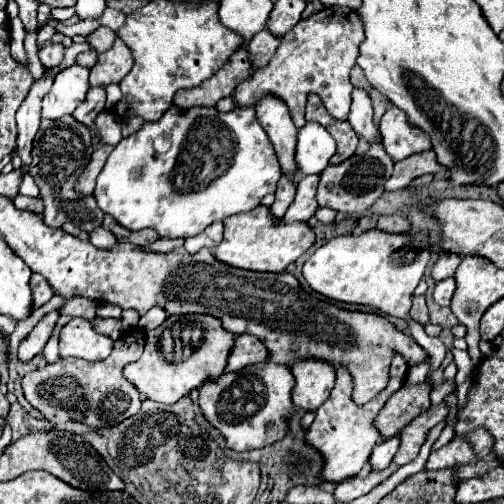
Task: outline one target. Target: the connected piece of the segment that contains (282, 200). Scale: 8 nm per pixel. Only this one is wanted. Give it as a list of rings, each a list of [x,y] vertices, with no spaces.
[[[284,175],[284,177],[278,181],[276,199],[274,199],[274,203],[272,203],[272,209],[274,209],[274,211],[270,211],[270,215],[272,215],[272,219],[274,219],[274,221],[278,221],[278,219],[282,219],[282,217],[284,217],[286,209],[290,207],[292,199],[294,199],[294,193],[296,193],[294,183]]]

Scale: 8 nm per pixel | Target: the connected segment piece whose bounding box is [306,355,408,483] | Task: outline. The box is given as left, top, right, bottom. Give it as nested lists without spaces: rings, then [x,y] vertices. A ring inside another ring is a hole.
[[[394,355],[392,367],[390,367],[390,381],[388,381],[386,389],[380,391],[380,395],[376,395],[374,401],[370,401],[366,405],[356,405],[350,397],[352,395],[352,377],[346,369],[338,369],[336,385],[334,385],[330,397],[316,411],[316,419],[306,433],[306,443],[312,445],[324,459],[320,479],[330,481],[330,483],[340,483],[344,479],[356,477],[358,471],[368,463],[372,449],[380,441],[380,433],[372,425],[372,419],[378,415],[378,411],[384,407],[384,403],[390,399],[390,395],[396,393],[404,385],[406,371],[408,371],[408,367],[406,367],[404,359],[400,355]]]

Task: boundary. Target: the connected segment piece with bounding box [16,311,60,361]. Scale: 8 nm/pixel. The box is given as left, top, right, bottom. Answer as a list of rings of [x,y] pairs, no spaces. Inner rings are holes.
[[[50,311],[48,315],[42,317],[42,321],[40,321],[40,323],[30,331],[30,335],[20,343],[18,353],[16,353],[16,357],[18,357],[20,361],[30,361],[30,359],[36,357],[38,353],[42,353],[42,349],[44,349],[48,337],[50,337],[50,333],[52,333],[52,329],[54,329],[58,317],[60,317],[58,311]]]

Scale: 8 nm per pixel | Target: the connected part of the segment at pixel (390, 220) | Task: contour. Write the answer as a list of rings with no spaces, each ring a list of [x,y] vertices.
[[[390,215],[390,217],[380,217],[376,223],[376,229],[386,233],[408,233],[410,223],[398,215]]]

